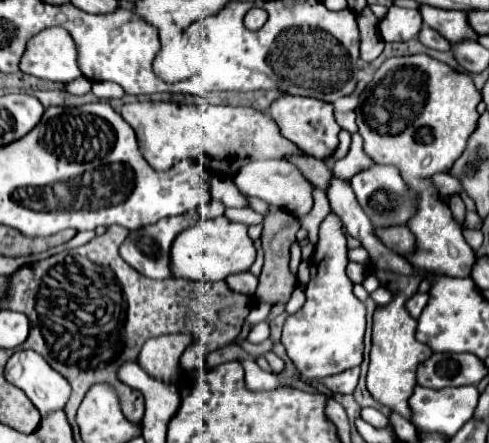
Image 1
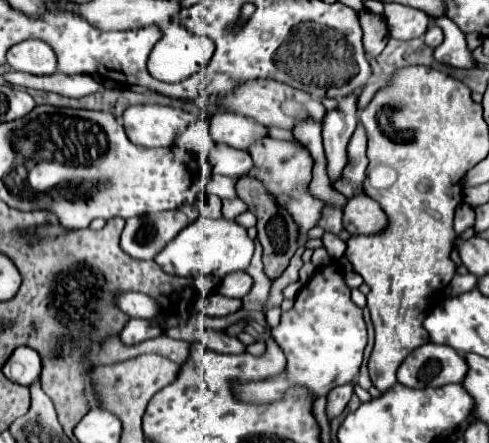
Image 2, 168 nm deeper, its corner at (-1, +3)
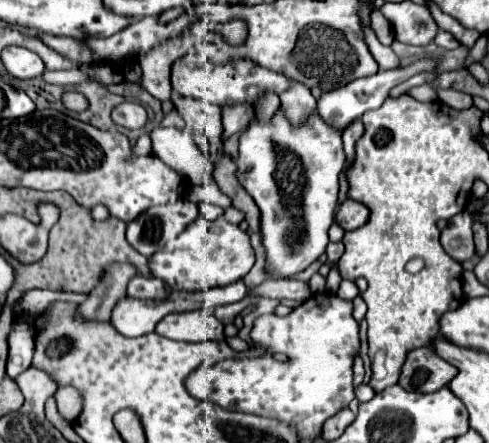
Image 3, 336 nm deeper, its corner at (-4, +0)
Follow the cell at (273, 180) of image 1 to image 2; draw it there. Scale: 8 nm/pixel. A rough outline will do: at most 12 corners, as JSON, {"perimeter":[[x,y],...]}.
{"perimeter":[[217,145],[213,173],[249,177],[255,163],[247,151]]}

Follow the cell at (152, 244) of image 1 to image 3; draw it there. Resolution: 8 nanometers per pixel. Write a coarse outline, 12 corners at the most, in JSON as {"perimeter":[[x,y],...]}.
{"perimeter":[[194,202],[152,206],[126,240],[150,258],[198,218]]}

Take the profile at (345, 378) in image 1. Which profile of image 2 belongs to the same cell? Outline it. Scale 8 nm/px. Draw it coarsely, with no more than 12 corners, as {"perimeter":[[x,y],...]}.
{"perimeter":[[353,383],[327,395],[329,419],[341,415],[353,395]]}

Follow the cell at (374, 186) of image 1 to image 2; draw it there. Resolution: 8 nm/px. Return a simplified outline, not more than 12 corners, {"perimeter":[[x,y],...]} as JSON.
{"perimeter":[[357,125],[349,161],[335,189],[345,197],[365,193],[367,137]]}

